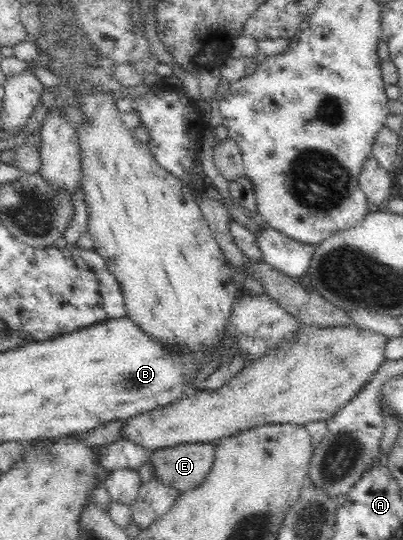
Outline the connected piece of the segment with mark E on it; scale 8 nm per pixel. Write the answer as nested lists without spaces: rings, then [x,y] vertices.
[[[213,443],[179,444],[150,454],[157,478],[179,492],[197,488],[215,462]]]

